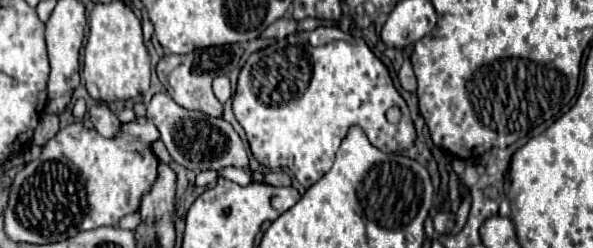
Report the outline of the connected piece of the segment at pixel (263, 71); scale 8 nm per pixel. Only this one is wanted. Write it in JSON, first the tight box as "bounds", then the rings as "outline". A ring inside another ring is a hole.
{"bounds":[233,26,415,188],"outline":[[[319,26],[319,28],[315,28],[313,32],[289,34],[289,36],[281,38],[281,40],[277,40],[275,44],[253,52],[253,54],[249,56],[249,60],[245,62],[245,66],[241,68],[241,72],[239,72],[237,90],[235,90],[235,94],[233,94],[233,112],[235,112],[237,120],[239,120],[239,124],[243,126],[245,134],[247,134],[247,142],[249,142],[249,146],[251,146],[251,152],[253,152],[253,156],[259,160],[259,164],[261,164],[261,166],[267,166],[267,168],[271,168],[271,170],[283,170],[283,172],[289,170],[305,188],[313,186],[313,184],[331,168],[333,158],[335,158],[335,152],[337,152],[341,140],[347,136],[347,132],[349,132],[351,126],[359,126],[359,128],[367,134],[369,142],[371,142],[375,148],[383,150],[383,152],[407,150],[407,148],[411,148],[413,142],[415,142],[415,126],[413,126],[409,108],[407,108],[405,100],[401,98],[401,94],[395,90],[387,66],[369,50],[369,46],[365,44],[363,38],[355,38],[355,36],[343,32],[343,30],[337,28],[337,26]],[[391,106],[399,106],[401,112],[403,112],[403,116],[401,116],[401,120],[399,120],[397,124],[391,124],[391,122],[387,122],[387,118],[385,118],[385,112],[387,112]]]}

